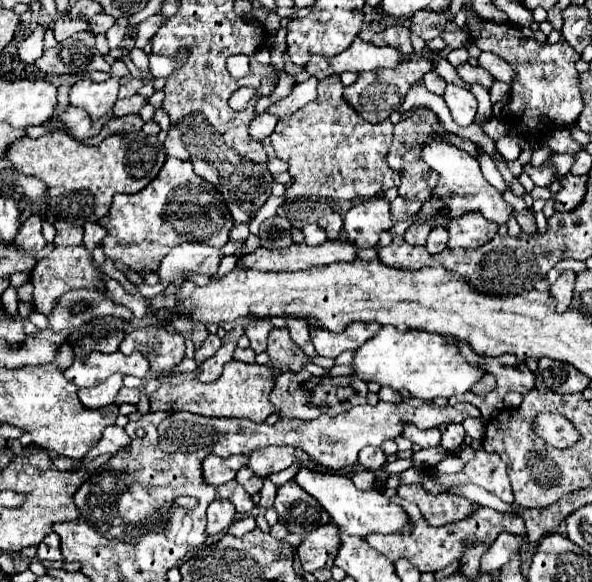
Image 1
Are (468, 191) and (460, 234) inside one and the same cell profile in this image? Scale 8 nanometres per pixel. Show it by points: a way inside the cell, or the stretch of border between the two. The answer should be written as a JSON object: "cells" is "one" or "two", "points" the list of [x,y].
{"cells":"two","points":[[447,220],[463,216],[463,214],[470,211],[479,211],[485,218],[496,222],[498,225]]}

